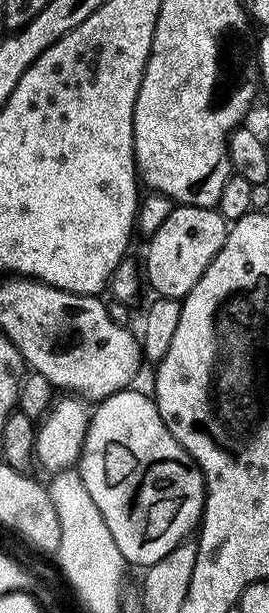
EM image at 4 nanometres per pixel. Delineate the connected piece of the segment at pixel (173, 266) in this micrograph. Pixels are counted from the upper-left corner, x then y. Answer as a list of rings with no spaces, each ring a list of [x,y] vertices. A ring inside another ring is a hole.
[[[176,206],[174,211],[169,213],[169,217],[165,219],[165,223],[157,229],[154,235],[150,236],[148,242],[151,244],[147,247],[147,273],[145,269],[145,277],[146,280],[148,277],[151,281],[151,285],[156,291],[155,295],[180,301],[186,299],[187,294],[193,289],[193,285],[197,285],[197,281],[201,281],[205,269],[209,269],[213,257],[217,257],[217,253],[221,253],[227,240],[228,230],[229,223],[218,210],[210,207]]]

